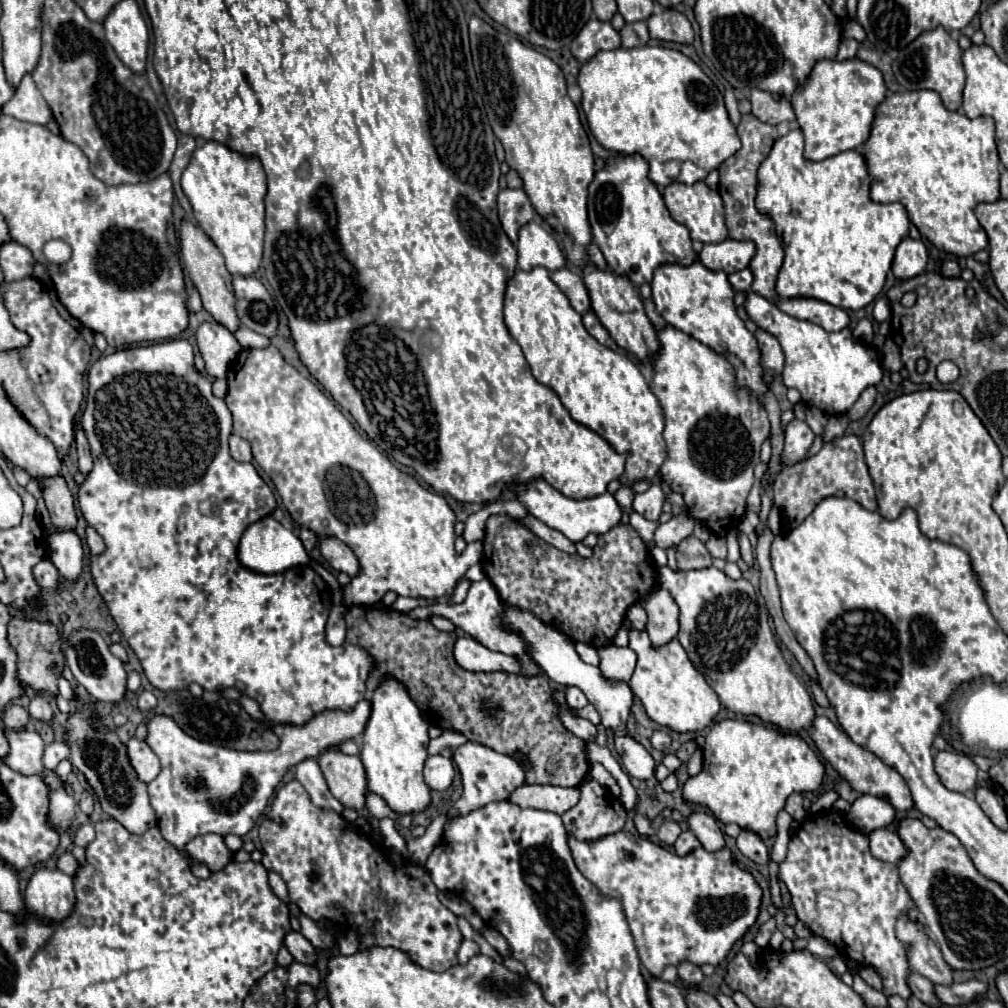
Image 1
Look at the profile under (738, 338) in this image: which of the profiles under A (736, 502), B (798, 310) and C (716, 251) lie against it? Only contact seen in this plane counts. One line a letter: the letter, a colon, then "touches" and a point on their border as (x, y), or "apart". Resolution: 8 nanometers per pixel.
A: touches (721, 355)
B: apart
C: touches (709, 268)

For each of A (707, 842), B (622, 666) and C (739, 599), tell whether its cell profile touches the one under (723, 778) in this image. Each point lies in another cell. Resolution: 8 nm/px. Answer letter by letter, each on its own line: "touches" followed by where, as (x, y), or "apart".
A: touches (709, 812)
B: apart
C: touches (778, 728)

